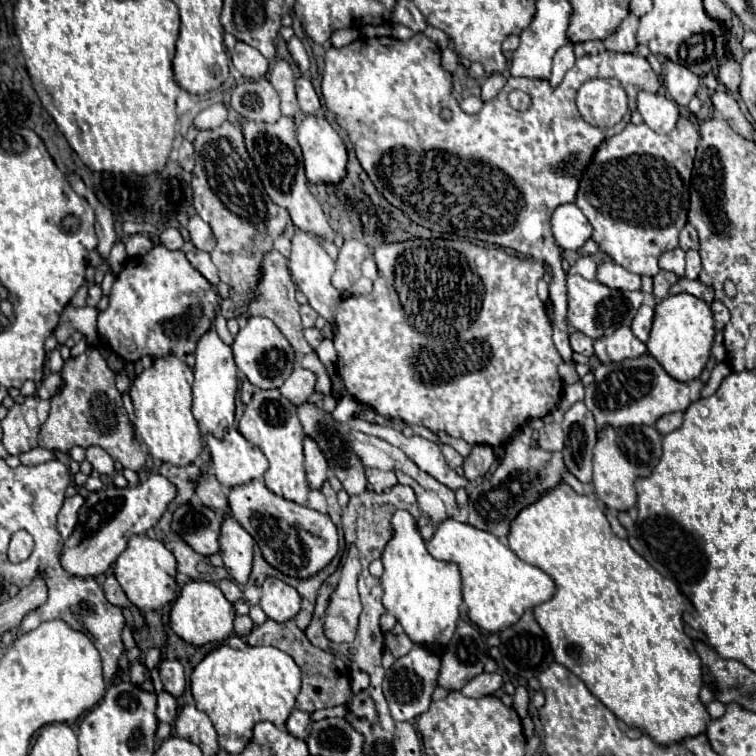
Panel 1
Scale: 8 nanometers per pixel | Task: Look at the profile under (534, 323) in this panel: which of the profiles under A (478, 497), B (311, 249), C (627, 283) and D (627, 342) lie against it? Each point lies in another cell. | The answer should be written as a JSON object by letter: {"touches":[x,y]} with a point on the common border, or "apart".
{"A":{"touches":[513,433]},"B":{"touches":[335,309]},"C":"apart","D":"apart"}

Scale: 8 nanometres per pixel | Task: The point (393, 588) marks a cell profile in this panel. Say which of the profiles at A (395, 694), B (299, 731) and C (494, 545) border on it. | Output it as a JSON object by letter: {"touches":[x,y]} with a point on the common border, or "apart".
{"A":{"touches":[426,649]},"B":"apart","C":{"touches":[454,563]}}

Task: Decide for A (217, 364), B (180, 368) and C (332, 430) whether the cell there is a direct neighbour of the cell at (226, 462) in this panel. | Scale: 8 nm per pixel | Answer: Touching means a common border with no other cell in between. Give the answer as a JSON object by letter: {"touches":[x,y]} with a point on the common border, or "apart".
{"A":{"touches":[215,435]},"B":{"touches":[204,442]},"C":"apart"}

